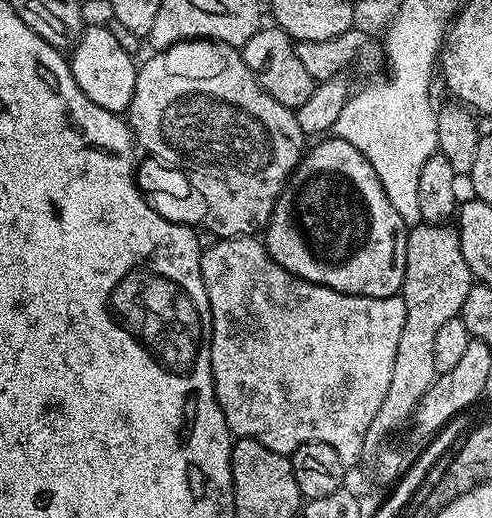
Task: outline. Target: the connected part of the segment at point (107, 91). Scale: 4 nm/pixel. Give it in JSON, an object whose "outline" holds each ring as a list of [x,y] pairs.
{"outline":[[[87,24],[74,42],[68,60],[80,91],[84,91],[84,95],[88,95],[88,99],[92,99],[96,107],[104,107],[104,111],[112,111],[119,115],[129,110],[132,91],[136,87],[138,65],[132,54],[120,47],[110,28],[105,24]]]}

